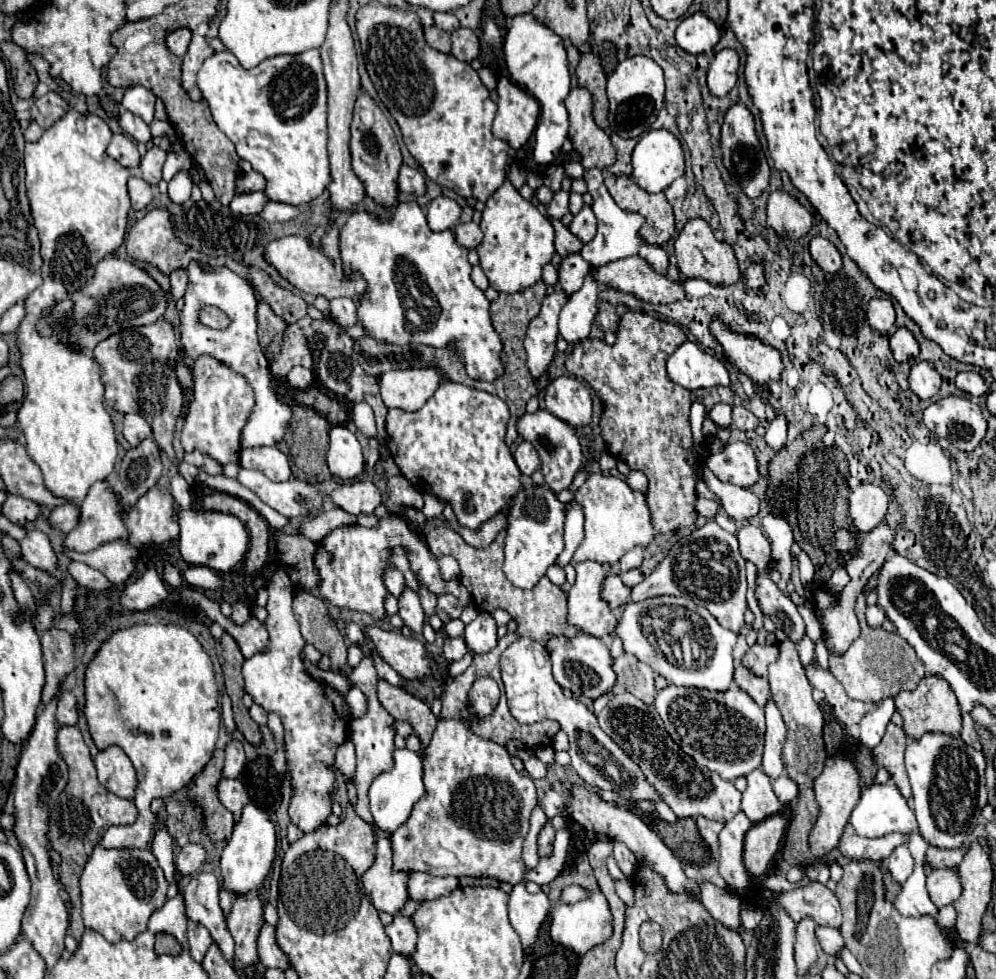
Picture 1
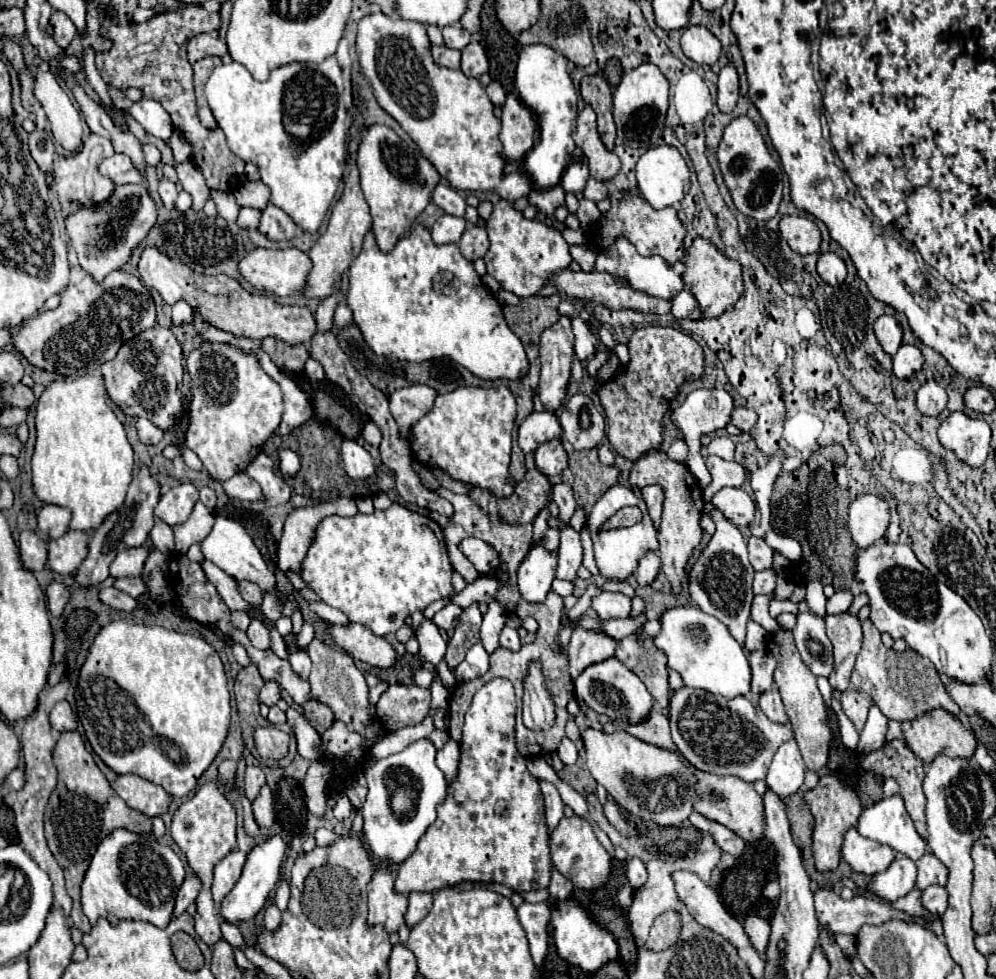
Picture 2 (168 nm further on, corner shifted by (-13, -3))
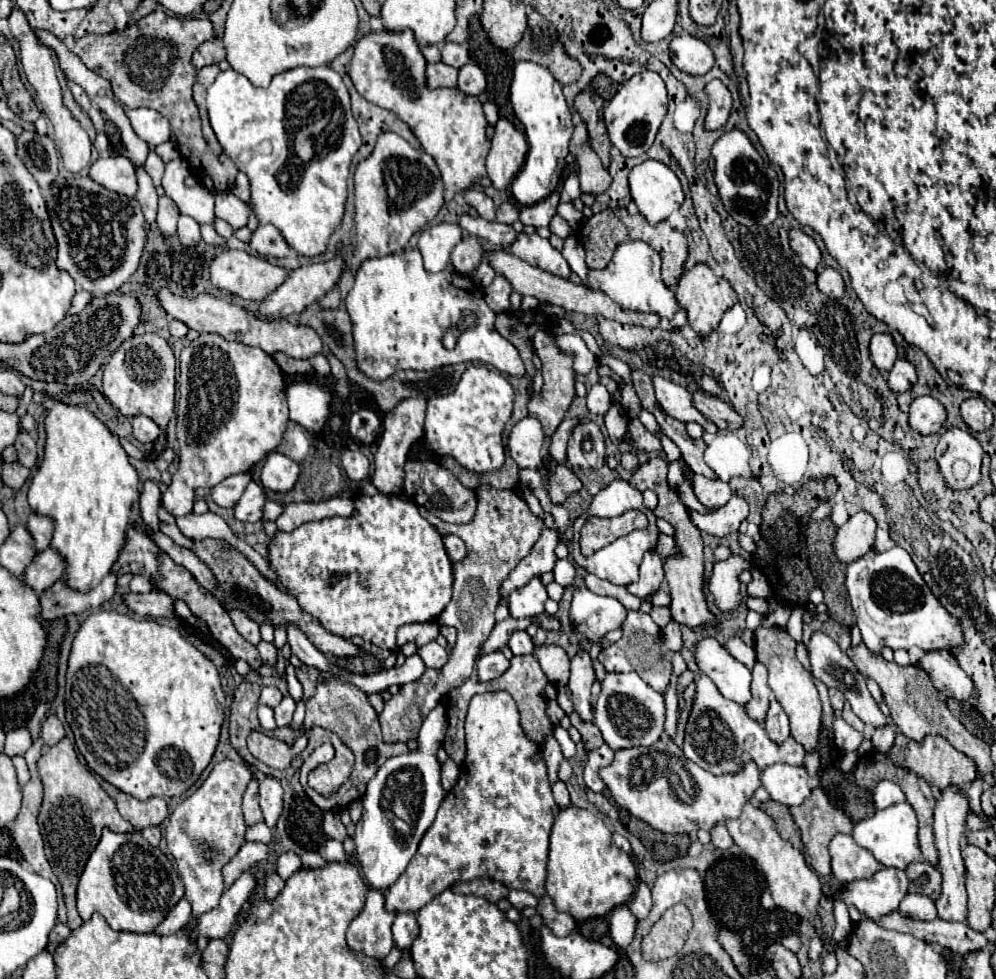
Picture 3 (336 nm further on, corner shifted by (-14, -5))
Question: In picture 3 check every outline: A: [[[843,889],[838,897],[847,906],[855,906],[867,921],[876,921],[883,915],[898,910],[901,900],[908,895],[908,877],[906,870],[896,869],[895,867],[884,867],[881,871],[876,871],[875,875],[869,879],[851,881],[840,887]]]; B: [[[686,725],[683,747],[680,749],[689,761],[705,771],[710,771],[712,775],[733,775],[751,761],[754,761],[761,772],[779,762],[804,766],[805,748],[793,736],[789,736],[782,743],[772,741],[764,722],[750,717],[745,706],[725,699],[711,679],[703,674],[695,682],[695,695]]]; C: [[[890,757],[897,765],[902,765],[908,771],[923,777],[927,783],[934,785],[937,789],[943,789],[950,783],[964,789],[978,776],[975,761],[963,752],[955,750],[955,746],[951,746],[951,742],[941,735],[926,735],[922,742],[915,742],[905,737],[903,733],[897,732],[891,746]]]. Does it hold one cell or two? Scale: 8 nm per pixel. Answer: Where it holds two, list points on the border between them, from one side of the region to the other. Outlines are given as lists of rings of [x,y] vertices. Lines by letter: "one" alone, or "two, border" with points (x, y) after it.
A: one
B: one
C: one

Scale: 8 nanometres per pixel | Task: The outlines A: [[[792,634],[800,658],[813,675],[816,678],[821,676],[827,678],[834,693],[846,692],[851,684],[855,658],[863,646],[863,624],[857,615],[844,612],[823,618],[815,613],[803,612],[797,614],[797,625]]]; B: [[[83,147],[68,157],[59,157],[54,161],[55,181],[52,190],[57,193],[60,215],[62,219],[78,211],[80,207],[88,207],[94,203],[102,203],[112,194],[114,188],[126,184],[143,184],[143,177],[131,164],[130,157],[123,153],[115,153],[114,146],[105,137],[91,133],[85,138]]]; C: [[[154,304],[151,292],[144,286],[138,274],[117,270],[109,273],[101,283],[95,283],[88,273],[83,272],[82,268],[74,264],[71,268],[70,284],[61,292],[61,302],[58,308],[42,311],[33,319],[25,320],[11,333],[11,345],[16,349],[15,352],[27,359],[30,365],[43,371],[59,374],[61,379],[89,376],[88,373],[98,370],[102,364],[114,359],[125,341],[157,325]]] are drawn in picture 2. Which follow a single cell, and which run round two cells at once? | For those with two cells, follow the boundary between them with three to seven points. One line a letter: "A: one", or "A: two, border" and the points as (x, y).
A: two, border (825, 618), (825, 629), (833, 654), (833, 668), (827, 678)
B: two, border (115, 154), (105, 158), (98, 165), (97, 170), (104, 176), (107, 176), (116, 186)
C: one

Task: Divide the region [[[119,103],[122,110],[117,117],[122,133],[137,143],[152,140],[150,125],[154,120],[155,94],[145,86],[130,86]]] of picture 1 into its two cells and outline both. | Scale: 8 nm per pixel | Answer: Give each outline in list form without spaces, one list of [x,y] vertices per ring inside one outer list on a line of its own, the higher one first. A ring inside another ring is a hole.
[[[135,85],[127,88],[124,94],[119,103],[122,110],[141,116],[144,122],[151,125],[154,120],[155,100],[157,100],[153,91],[145,86]]]
[[[121,110],[117,119],[122,128],[121,132],[129,135],[137,143],[146,143],[152,140],[150,125],[144,122],[141,116],[137,116],[133,112]]]

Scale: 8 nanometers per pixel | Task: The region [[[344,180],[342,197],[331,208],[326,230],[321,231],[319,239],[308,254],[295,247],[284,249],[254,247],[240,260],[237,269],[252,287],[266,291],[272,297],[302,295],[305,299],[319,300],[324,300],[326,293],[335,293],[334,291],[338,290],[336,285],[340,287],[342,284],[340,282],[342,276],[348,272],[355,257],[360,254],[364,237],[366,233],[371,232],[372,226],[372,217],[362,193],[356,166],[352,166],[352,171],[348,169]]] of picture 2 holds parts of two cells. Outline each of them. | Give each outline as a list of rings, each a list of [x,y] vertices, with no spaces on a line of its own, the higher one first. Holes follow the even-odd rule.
[[[352,166],[352,171],[348,169],[346,173],[345,187],[342,197],[338,203],[331,208],[331,214],[325,231],[316,243],[310,249],[311,270],[306,276],[306,285],[303,286],[302,296],[305,299],[324,300],[326,293],[335,293],[338,290],[336,285],[342,284],[342,276],[348,272],[352,266],[355,257],[358,257],[362,249],[362,244],[366,233],[371,232],[372,217],[370,210],[364,199],[362,188],[360,186],[359,171],[356,166]]]
[[[254,247],[240,260],[237,269],[252,287],[266,291],[272,297],[297,296],[302,294],[303,286],[306,285],[306,276],[310,273],[311,262],[308,254],[295,247],[284,249]]]

